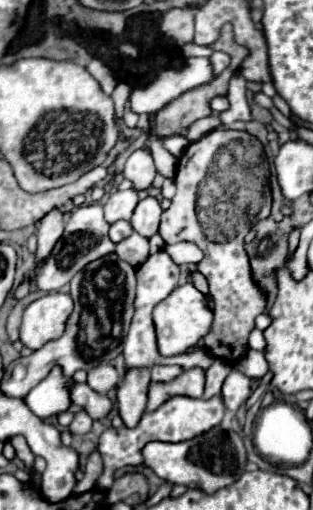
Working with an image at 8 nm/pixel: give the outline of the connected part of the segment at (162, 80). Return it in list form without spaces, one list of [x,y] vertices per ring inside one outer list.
[[[192,58],[182,70],[162,68],[152,84],[132,92],[132,110],[138,114],[156,114],[162,106],[186,90],[202,86],[210,80],[214,80],[210,58]]]

